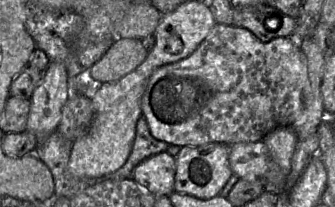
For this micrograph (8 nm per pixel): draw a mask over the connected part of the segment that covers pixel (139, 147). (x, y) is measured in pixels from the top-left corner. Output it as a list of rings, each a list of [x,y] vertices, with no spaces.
[[[141,116],[136,125],[136,133],[130,155],[125,164],[106,178],[126,179],[131,178],[134,168],[146,158],[164,152],[168,149],[167,142],[153,137],[145,117]]]

